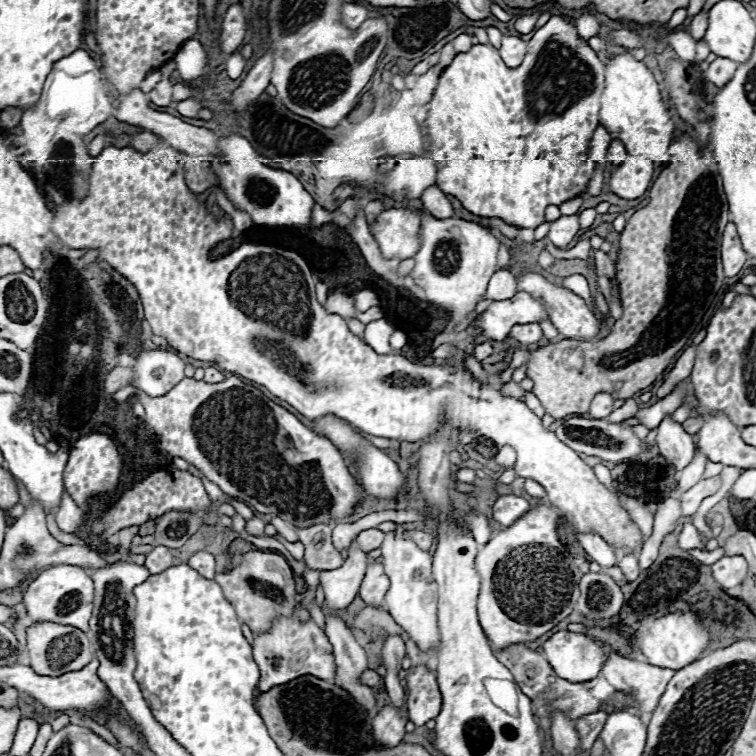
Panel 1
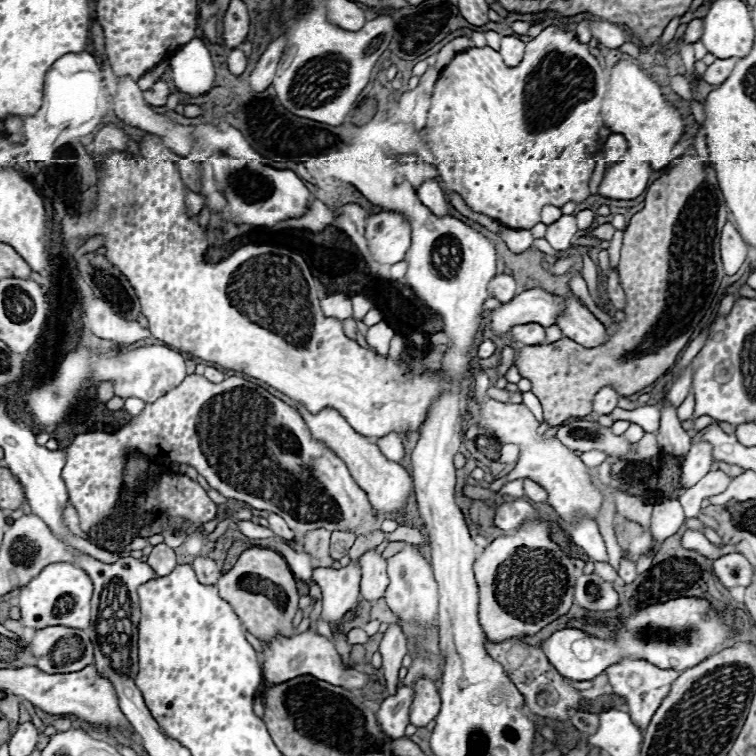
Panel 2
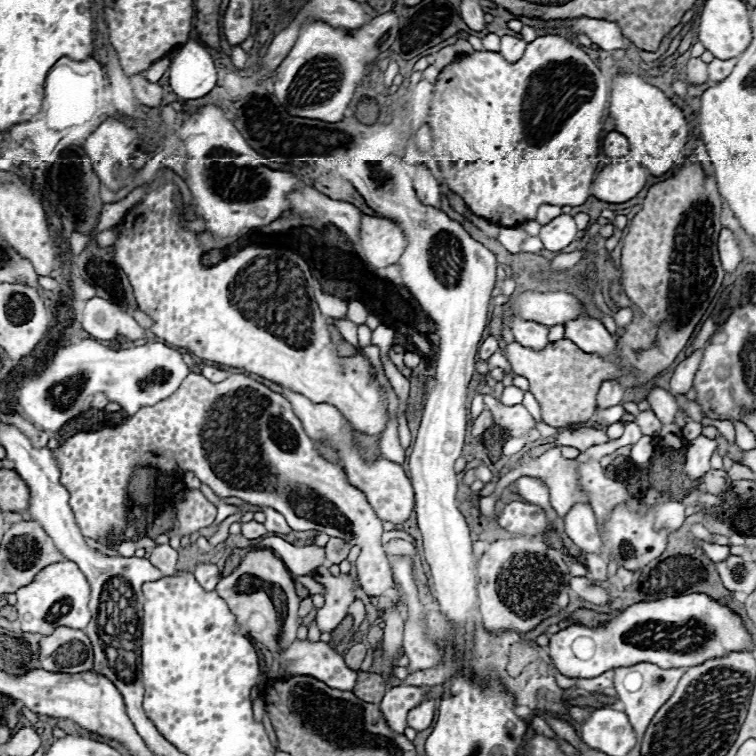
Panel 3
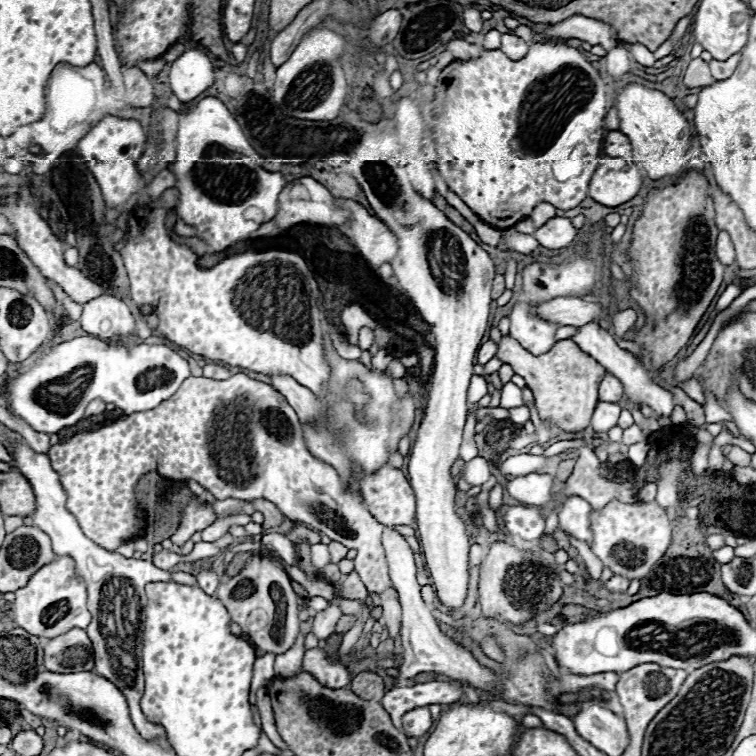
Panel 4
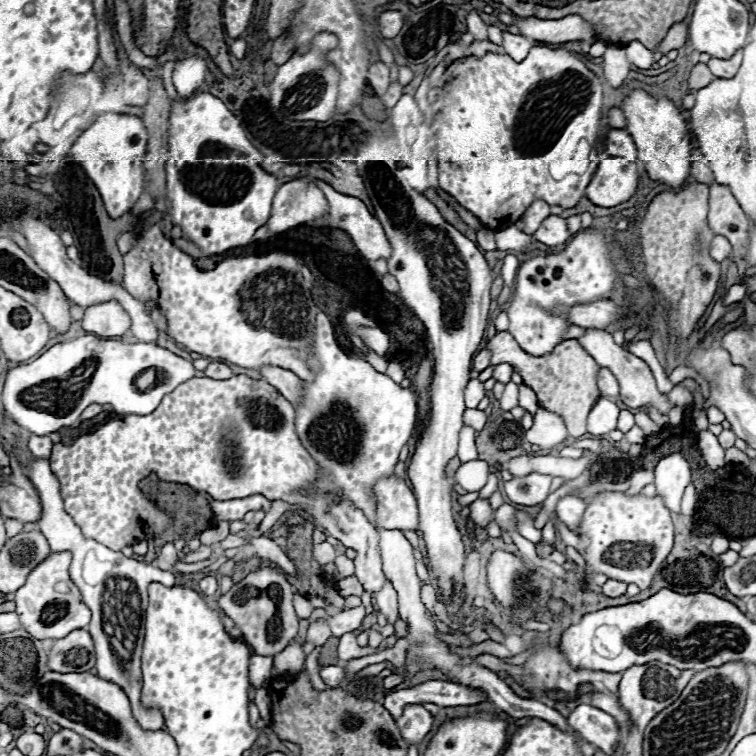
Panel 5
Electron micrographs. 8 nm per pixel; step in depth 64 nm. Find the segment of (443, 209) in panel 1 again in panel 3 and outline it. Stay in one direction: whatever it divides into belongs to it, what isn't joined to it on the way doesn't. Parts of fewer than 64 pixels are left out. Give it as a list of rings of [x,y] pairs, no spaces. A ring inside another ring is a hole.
[[[424,164],[418,166],[418,170],[412,176],[412,182],[414,182],[414,190],[416,190],[418,198],[424,204],[440,208],[440,188],[438,188],[434,176],[430,174],[430,170]]]

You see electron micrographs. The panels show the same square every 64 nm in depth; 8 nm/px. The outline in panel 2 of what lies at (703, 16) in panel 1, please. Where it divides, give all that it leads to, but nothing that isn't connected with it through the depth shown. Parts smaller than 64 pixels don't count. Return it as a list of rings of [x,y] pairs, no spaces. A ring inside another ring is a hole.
[[[696,18],[696,20],[692,20],[692,22],[688,24],[682,42],[686,42],[686,44],[694,44],[694,42],[700,40],[700,36],[702,36],[702,20]]]

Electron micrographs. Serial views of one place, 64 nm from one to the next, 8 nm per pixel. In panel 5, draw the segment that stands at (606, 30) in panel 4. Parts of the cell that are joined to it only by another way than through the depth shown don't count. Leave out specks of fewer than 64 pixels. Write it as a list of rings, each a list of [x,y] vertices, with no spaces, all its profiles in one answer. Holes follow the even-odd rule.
[[[512,14],[514,24],[526,38],[546,42],[546,44],[562,44],[574,40],[586,40],[590,44],[596,42],[596,30],[586,24],[580,16],[566,16],[560,20],[542,20],[536,16],[516,16]]]

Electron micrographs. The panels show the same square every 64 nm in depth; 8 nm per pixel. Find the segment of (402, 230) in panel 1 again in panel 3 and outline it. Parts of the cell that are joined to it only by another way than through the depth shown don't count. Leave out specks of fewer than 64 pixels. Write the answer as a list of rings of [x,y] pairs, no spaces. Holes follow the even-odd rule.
[[[362,214],[360,246],[370,266],[384,268],[398,262],[400,254],[404,252],[406,238],[392,220]]]

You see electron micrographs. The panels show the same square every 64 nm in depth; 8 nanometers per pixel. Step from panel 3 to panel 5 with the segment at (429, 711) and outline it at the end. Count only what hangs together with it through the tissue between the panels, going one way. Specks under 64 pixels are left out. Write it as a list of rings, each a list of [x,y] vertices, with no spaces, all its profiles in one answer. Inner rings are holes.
[[[408,704],[402,716],[396,720],[402,738],[408,744],[420,744],[434,724],[434,716],[420,704]]]

